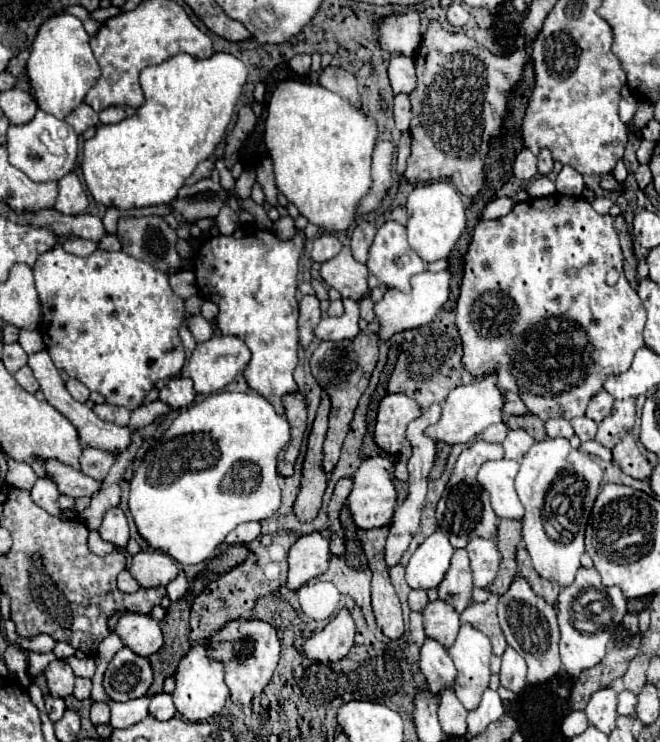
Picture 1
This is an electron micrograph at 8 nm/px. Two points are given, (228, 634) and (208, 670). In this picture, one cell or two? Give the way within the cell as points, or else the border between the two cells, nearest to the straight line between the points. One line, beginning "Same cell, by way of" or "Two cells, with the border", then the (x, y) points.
Two cells, with the border (206, 642), (208, 658), (210, 660), (222, 663), (225, 685), (227, 685), (227, 687), (229, 688), (229, 699)

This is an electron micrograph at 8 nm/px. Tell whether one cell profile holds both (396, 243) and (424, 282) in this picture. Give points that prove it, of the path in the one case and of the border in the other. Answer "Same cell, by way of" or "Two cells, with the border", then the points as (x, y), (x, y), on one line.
Two cells, with the border (386, 288), (398, 289), (402, 292), (410, 292), (412, 288), (412, 278), (416, 274), (425, 271), (425, 269), (427, 268)

